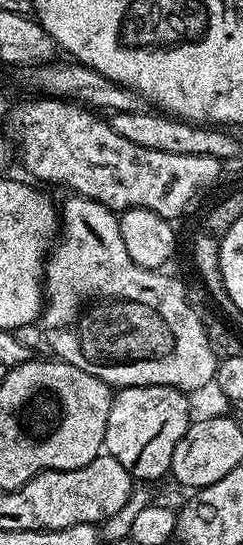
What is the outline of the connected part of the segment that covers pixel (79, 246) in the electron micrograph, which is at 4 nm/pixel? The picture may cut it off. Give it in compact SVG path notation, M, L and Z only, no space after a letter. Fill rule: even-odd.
M70 194L69 200L59 207L59 238L52 244L51 250L45 260L45 270L43 272L43 310L39 320L39 326L43 332L44 342L49 343L49 347L54 356L60 362L70 363L83 373L91 373L91 377L99 377L104 383L109 384L110 388L120 389L123 387L150 387L159 385L160 387L173 387L176 391L191 392L199 389L201 385L216 380L217 364L219 362L216 353L211 349L207 341L207 333L203 329L203 321L199 311L189 304L189 299L185 296L185 287L173 275L164 275L166 272L161 269L135 265L127 253L127 245L123 245L123 237L119 233L120 218L99 201L84 199L81 195Z

